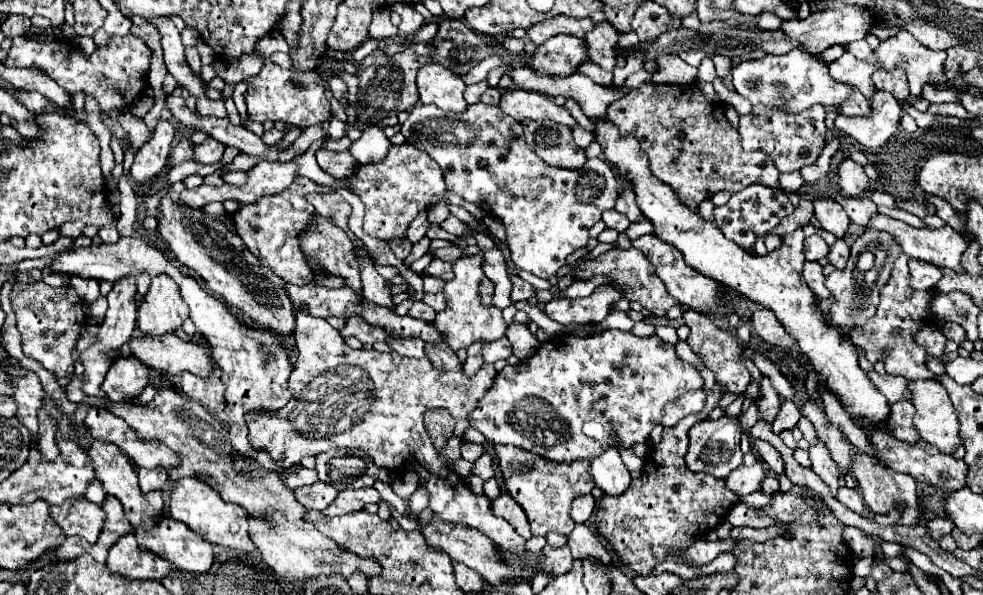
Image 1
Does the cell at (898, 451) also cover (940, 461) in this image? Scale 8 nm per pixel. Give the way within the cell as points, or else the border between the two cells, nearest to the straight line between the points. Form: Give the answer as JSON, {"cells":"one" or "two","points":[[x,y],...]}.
{"cells":"one","points":[[914,466]]}

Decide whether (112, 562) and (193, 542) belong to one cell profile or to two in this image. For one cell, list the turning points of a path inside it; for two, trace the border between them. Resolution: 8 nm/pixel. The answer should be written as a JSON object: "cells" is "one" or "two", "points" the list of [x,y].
{"cells":"two","points":[[134,531],[138,544],[142,548],[147,548],[154,552],[154,554],[158,554],[159,557],[165,558],[173,567]]}

